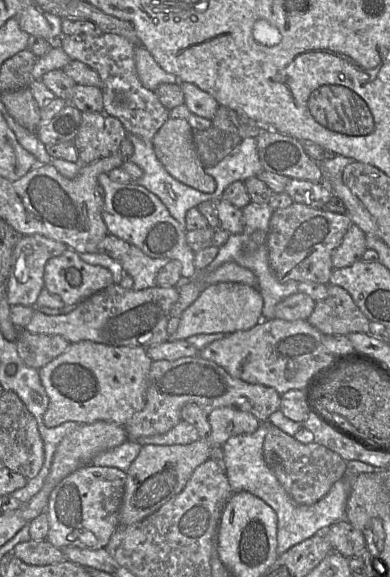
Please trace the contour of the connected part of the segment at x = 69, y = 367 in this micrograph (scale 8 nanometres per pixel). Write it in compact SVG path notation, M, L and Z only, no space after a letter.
M92 341L70 344L64 353L39 369L49 398L44 424L53 428L67 421L78 424L108 421L124 426L145 406L152 362L141 347L113 347Z

